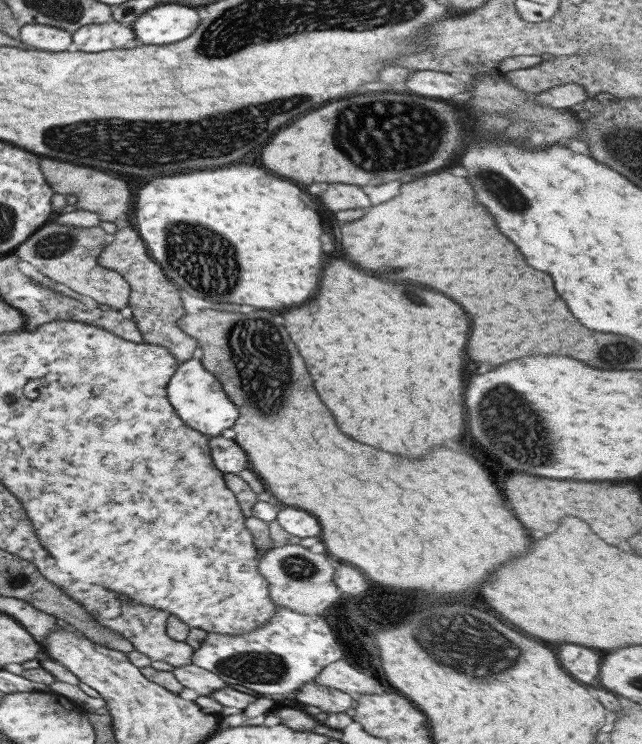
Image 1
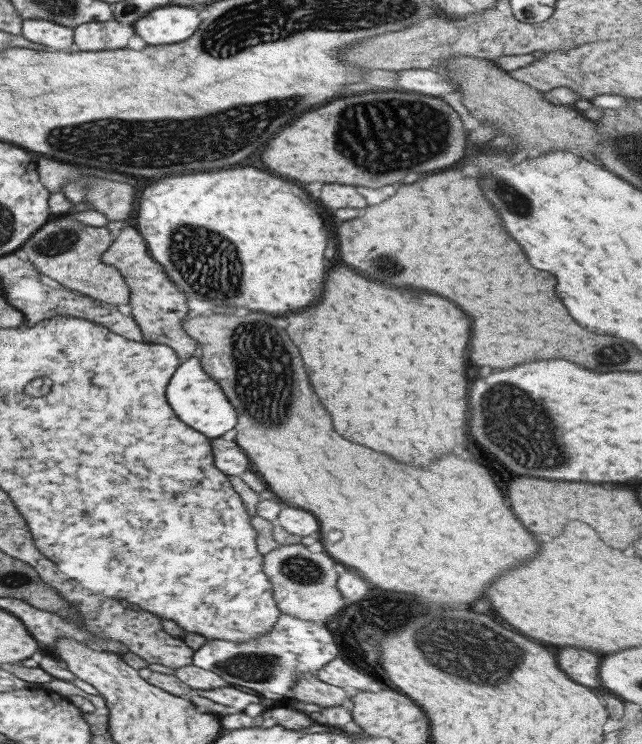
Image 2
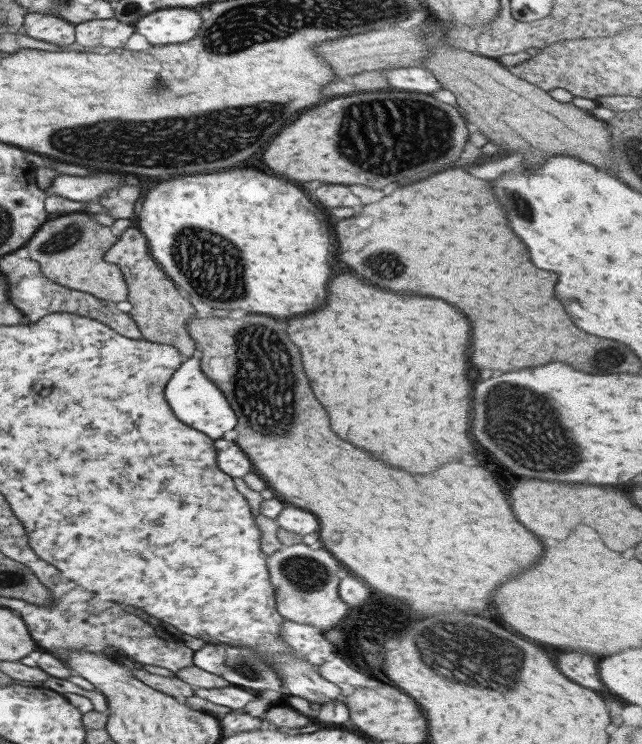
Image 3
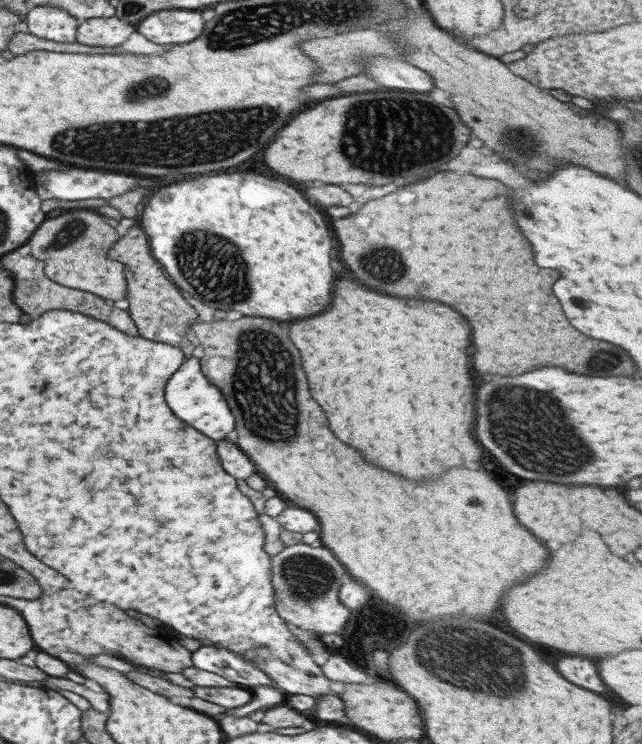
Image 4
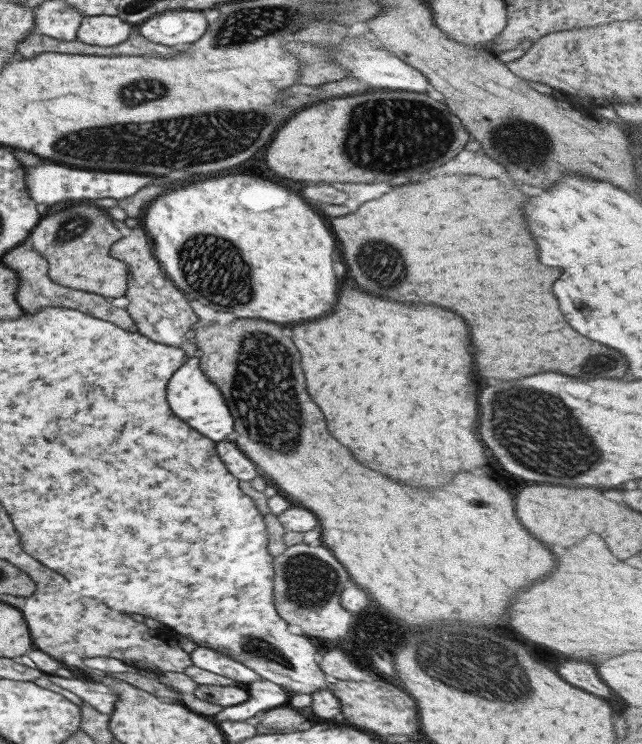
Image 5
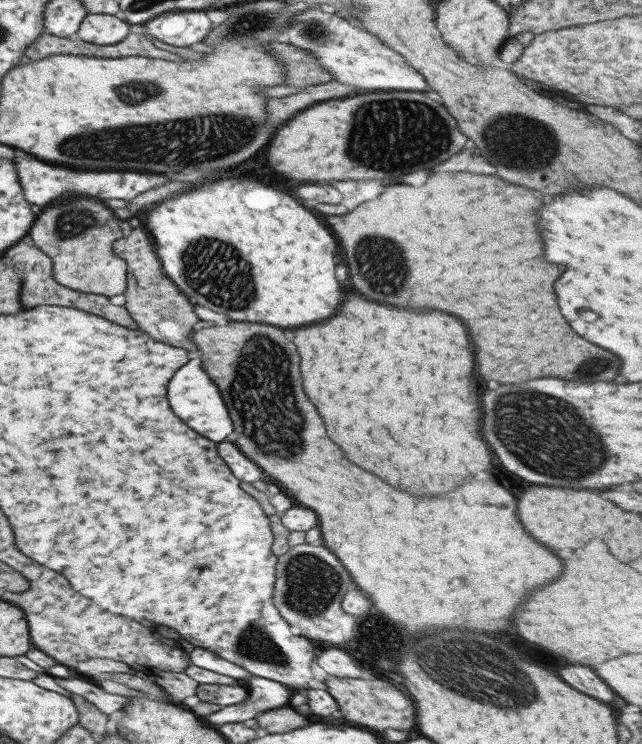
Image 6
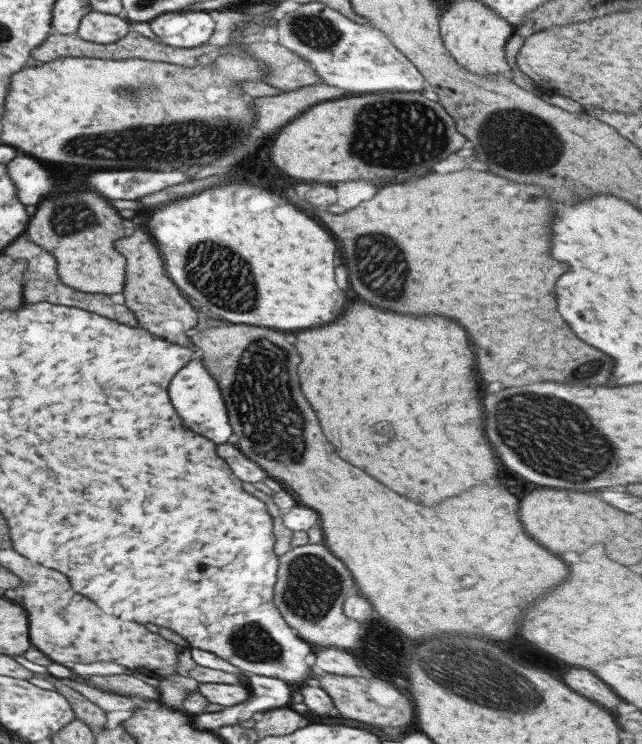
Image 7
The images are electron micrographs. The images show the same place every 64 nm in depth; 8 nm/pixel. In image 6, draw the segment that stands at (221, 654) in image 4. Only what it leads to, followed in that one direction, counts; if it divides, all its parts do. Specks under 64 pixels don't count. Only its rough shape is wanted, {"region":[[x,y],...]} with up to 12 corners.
{"region":[[203,647],[188,654],[190,664],[235,680],[253,675]]}

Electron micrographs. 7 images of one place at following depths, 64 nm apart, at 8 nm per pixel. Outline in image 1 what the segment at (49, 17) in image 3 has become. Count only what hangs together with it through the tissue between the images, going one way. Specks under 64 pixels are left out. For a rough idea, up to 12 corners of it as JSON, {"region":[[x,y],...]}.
{"region":[[25,24],[17,38],[27,49],[72,49],[72,34],[55,26]]}

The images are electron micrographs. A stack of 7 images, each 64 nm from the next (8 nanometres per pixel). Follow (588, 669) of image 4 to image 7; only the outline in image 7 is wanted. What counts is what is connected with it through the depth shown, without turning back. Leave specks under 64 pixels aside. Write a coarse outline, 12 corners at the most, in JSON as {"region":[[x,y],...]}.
{"region":[[569,668],[563,682],[577,694],[615,708],[619,698],[589,670]]}

